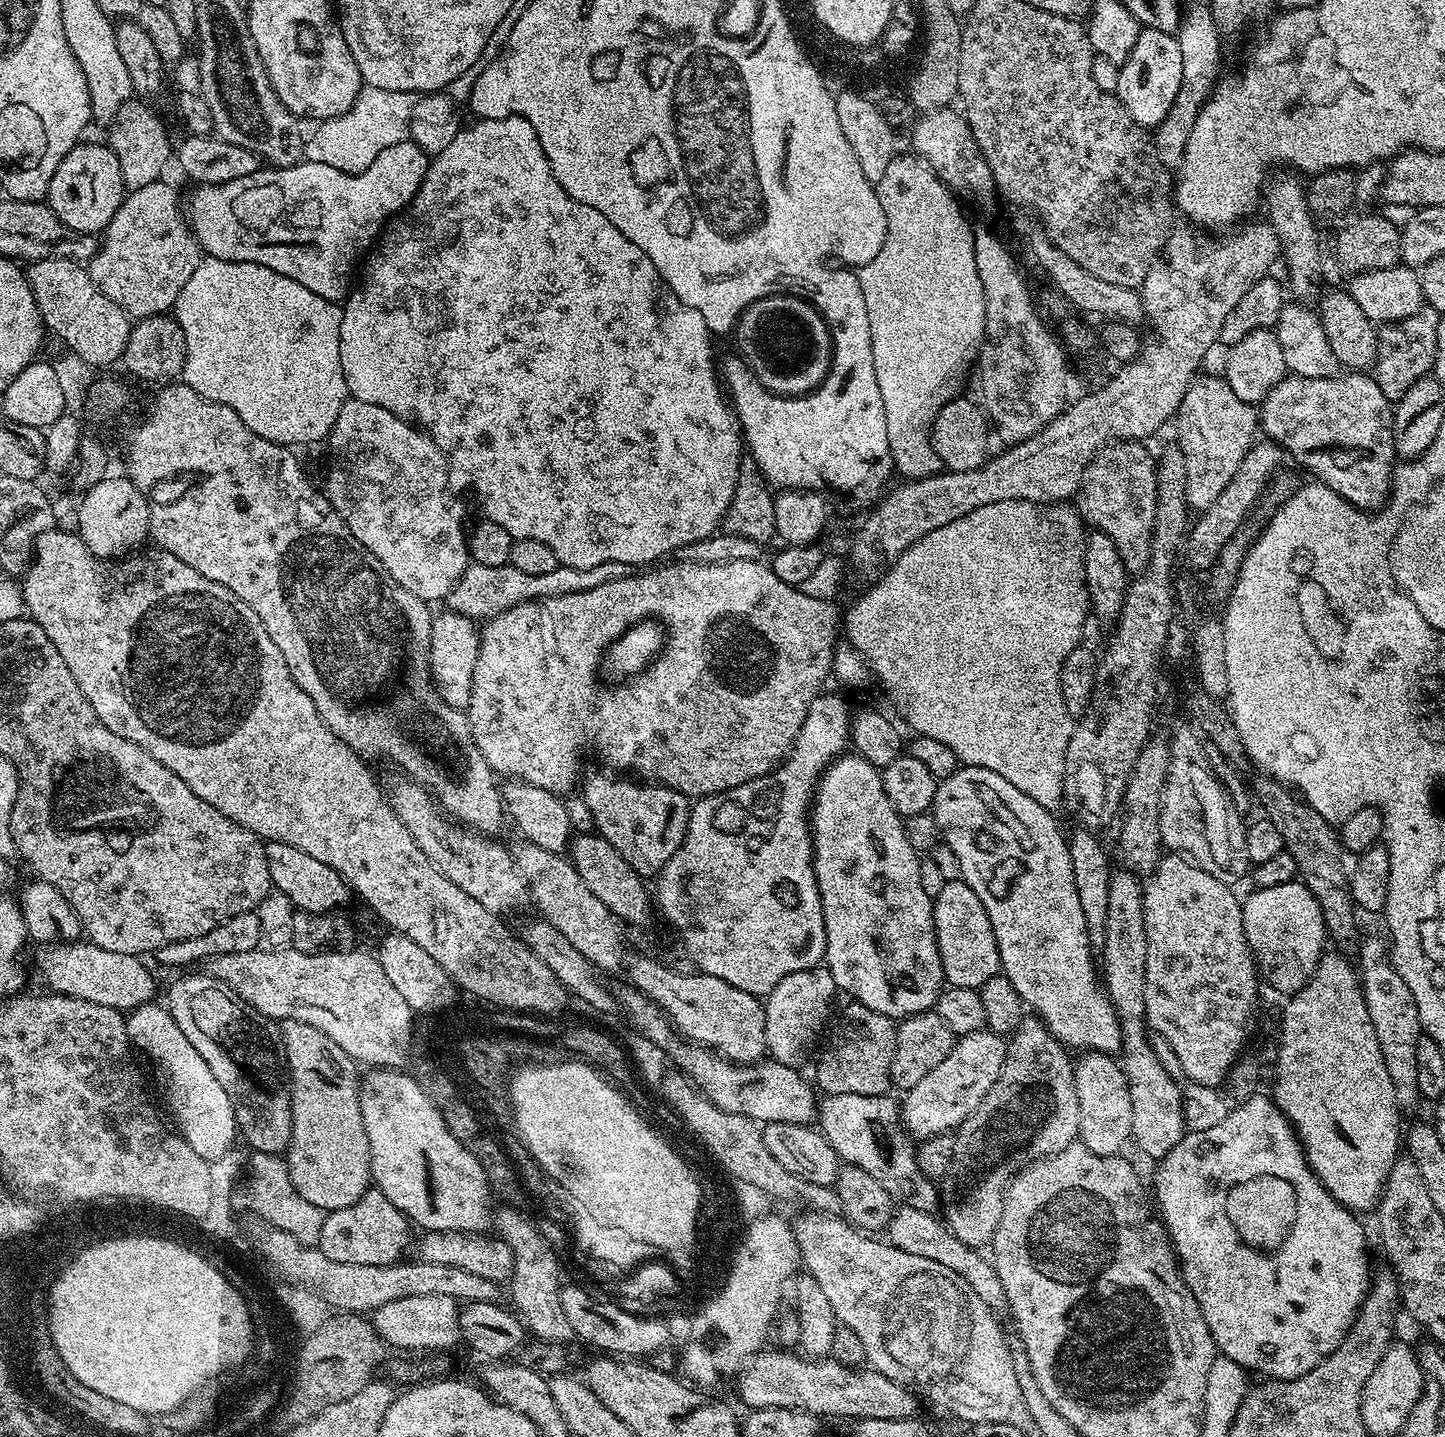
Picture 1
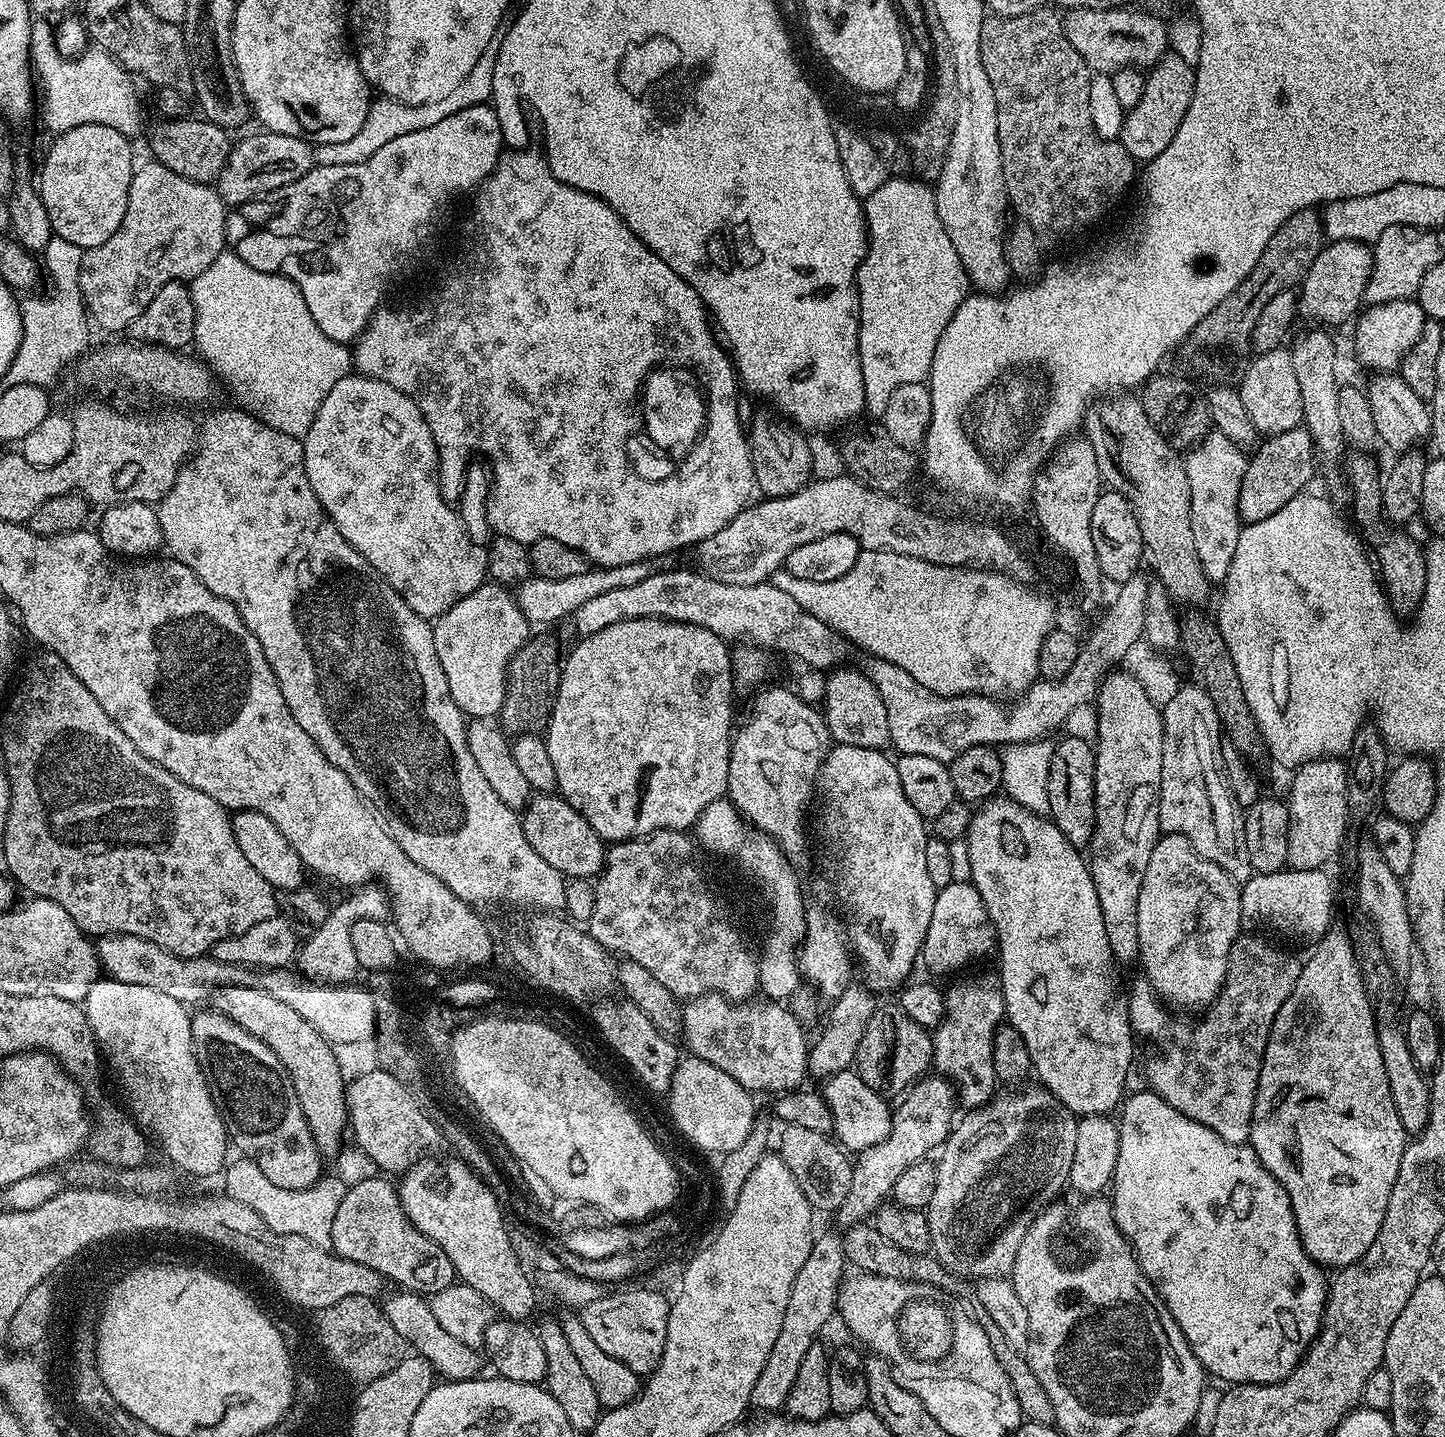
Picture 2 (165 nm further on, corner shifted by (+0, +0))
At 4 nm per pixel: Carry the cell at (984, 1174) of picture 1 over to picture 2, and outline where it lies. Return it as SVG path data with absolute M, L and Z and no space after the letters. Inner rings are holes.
M1020 1086L1015 1090L1001 1091L993 1096L987 1104L983 1104L981 1108L965 1111L963 1113L965 1116L962 1117L963 1115L961 1115L955 1121L954 1127L948 1133L948 1138L944 1141L942 1151L939 1153L939 1156L941 1156L936 1164L934 1198L930 1198L926 1209L928 1225L930 1226L930 1238L932 1239L930 1252L957 1278L965 1278L964 1276L972 1276L971 1278L983 1278L986 1276L1007 1277L1014 1266L1014 1258L1018 1258L1018 1246L1022 1246L1030 1226L1035 1222L1036 1217L1059 1197L1056 1195L1063 1188L1066 1188L1068 1184L1070 1162L1074 1162L1074 1138L1078 1138L1078 1130L1076 1129L1078 1118L1069 1108L1062 1106L1062 1102L1058 1102L1058 1098L1054 1098L1054 1094L1050 1094L1047 1088L1043 1086L1028 1087Z

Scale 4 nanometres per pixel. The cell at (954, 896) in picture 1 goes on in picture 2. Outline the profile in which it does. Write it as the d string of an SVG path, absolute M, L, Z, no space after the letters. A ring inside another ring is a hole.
M950 883L935 893L920 959L932 973L942 976L956 972L991 952L993 955L997 948L996 928L986 910L986 902L982 902L982 894L978 894L972 883Z

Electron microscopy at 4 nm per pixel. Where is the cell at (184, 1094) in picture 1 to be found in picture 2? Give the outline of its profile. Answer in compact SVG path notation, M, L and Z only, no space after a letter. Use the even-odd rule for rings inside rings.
M111 978L96 980L90 988L90 994L82 1001L82 1007L90 1022L90 1030L94 1034L100 1055L107 1067L108 1064L112 1067L112 1072L128 1099L126 1108L132 1119L153 1141L156 1139L160 1143L159 1151L181 1173L215 1177L229 1159L230 1141L224 1117L216 1107L207 1080L200 1073L200 1063L196 1061L189 1009L150 986L130 986L130 982L118 982Z

